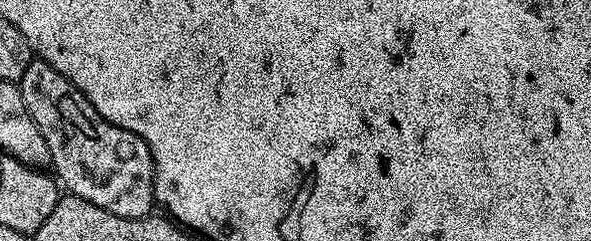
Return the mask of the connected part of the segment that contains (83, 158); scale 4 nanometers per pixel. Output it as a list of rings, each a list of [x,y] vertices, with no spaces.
[[[34,58],[27,65],[27,73],[23,73],[19,86],[23,105],[27,105],[27,113],[31,113],[35,125],[39,125],[39,133],[43,133],[43,141],[47,141],[52,170],[68,194],[83,197],[83,201],[99,205],[99,209],[120,219],[143,219],[154,210],[153,158],[143,137],[111,125],[111,121],[97,112],[95,105],[87,101],[87,97],[75,84],[67,81],[67,77],[60,75],[51,64],[41,59]]]

